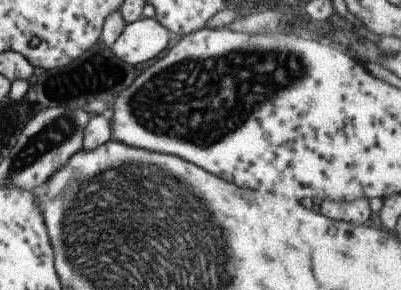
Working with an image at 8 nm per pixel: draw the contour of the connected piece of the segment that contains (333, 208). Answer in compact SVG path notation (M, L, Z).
M323 199L319 204L319 212L331 220L347 220L351 224L365 224L371 216L368 202L367 199L357 199L346 203Z

